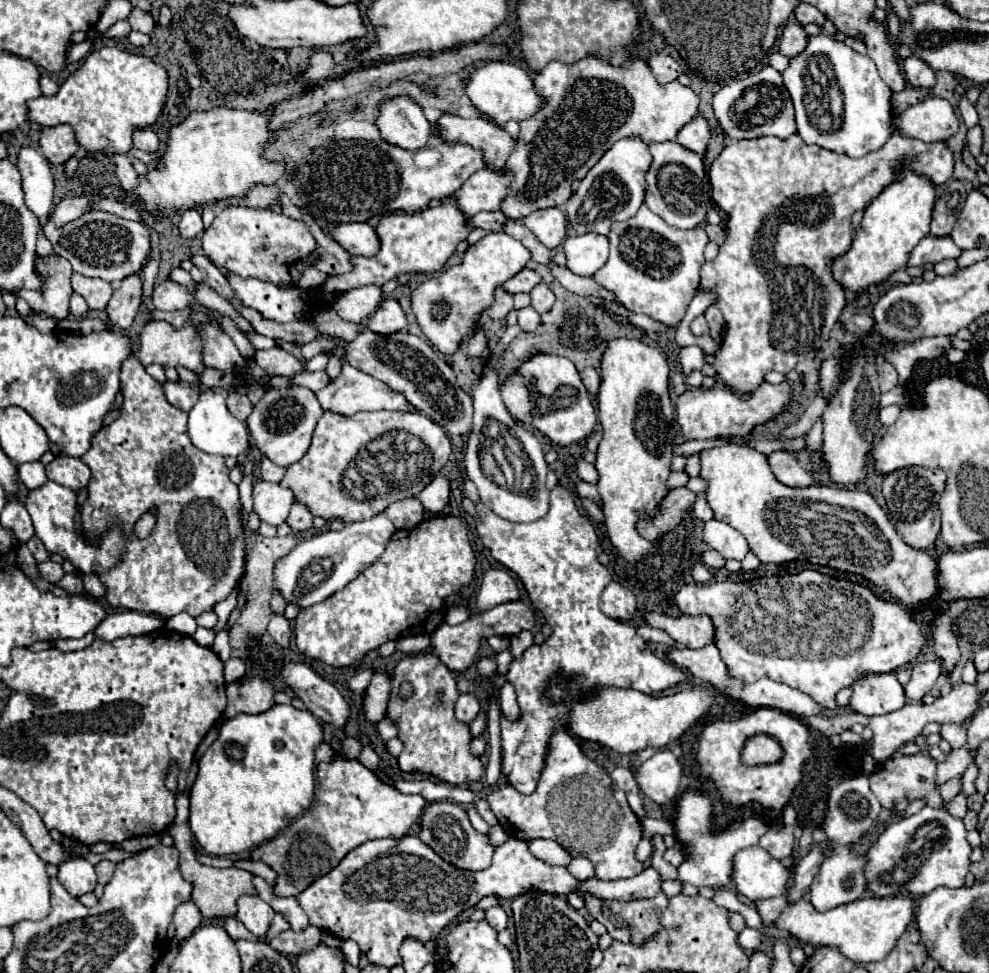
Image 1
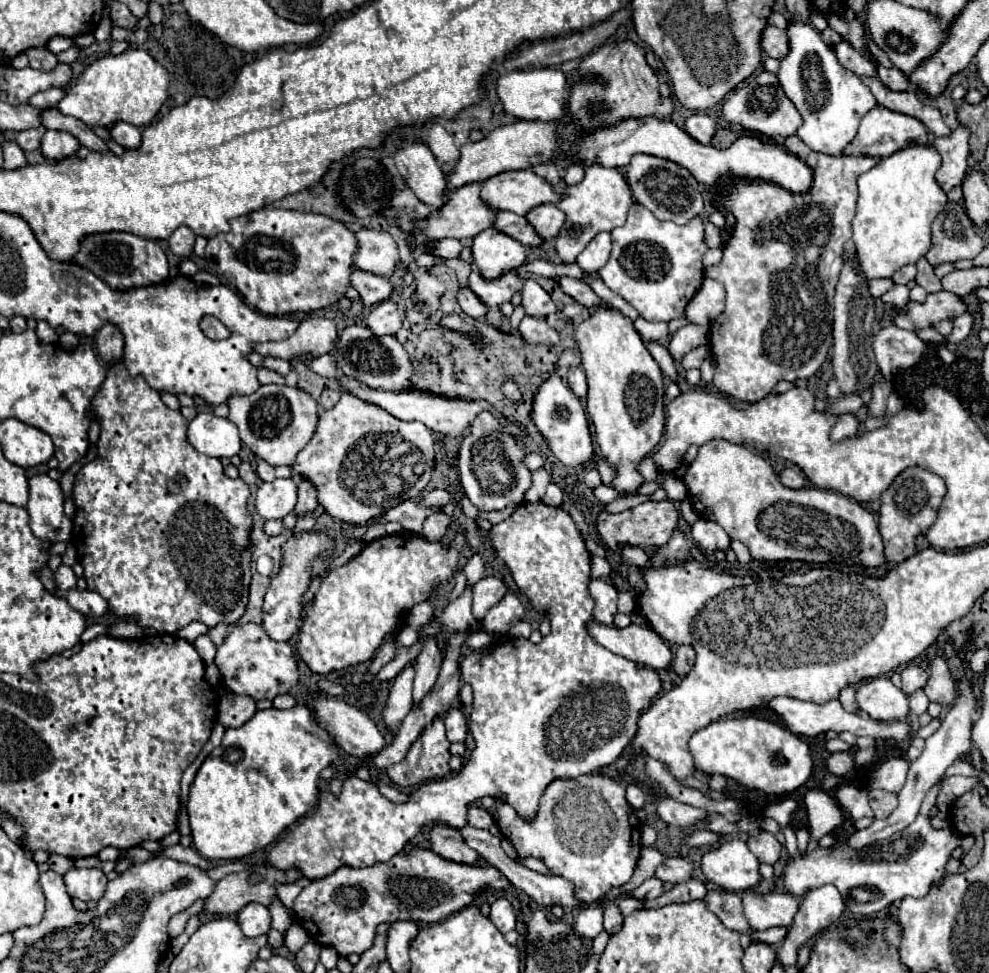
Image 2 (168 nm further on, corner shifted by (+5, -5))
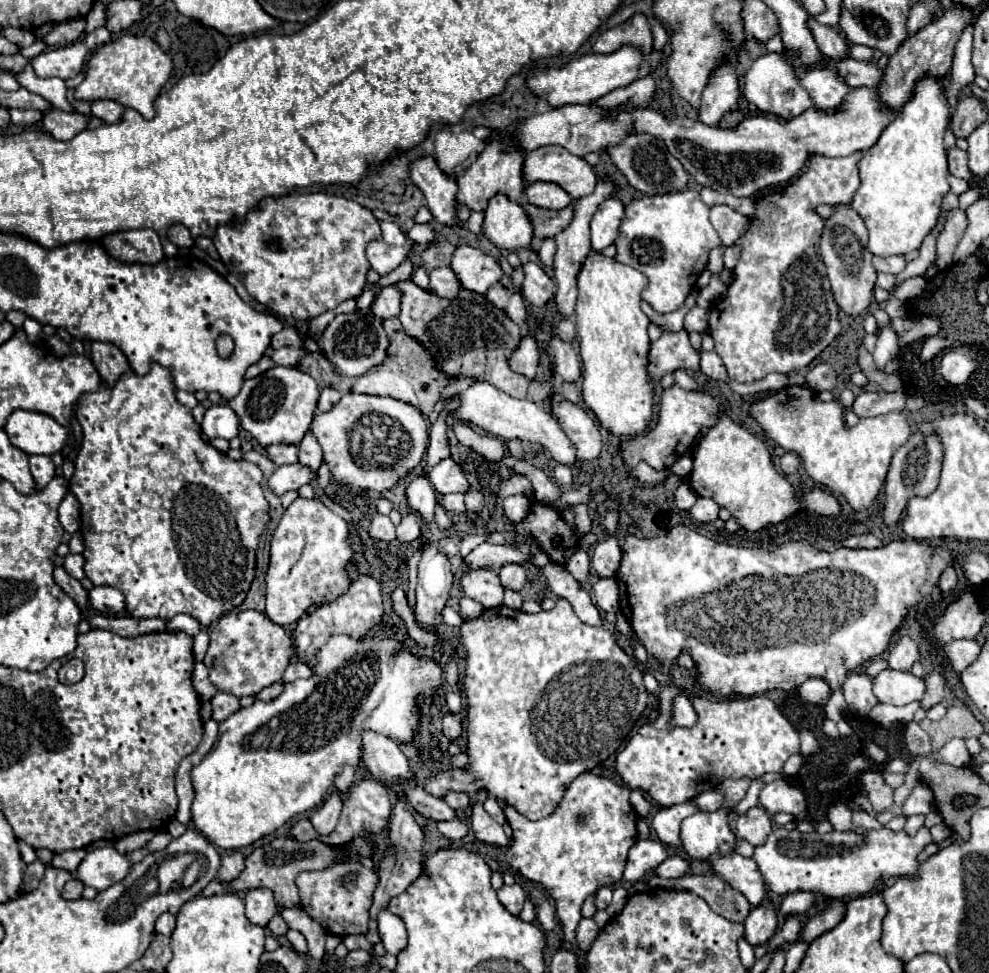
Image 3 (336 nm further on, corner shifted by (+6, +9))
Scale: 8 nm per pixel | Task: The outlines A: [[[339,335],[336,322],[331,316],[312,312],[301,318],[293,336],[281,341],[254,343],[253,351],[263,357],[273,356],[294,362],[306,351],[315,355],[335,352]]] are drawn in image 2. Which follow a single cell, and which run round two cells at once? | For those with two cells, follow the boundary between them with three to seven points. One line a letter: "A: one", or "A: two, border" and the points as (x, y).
A: one

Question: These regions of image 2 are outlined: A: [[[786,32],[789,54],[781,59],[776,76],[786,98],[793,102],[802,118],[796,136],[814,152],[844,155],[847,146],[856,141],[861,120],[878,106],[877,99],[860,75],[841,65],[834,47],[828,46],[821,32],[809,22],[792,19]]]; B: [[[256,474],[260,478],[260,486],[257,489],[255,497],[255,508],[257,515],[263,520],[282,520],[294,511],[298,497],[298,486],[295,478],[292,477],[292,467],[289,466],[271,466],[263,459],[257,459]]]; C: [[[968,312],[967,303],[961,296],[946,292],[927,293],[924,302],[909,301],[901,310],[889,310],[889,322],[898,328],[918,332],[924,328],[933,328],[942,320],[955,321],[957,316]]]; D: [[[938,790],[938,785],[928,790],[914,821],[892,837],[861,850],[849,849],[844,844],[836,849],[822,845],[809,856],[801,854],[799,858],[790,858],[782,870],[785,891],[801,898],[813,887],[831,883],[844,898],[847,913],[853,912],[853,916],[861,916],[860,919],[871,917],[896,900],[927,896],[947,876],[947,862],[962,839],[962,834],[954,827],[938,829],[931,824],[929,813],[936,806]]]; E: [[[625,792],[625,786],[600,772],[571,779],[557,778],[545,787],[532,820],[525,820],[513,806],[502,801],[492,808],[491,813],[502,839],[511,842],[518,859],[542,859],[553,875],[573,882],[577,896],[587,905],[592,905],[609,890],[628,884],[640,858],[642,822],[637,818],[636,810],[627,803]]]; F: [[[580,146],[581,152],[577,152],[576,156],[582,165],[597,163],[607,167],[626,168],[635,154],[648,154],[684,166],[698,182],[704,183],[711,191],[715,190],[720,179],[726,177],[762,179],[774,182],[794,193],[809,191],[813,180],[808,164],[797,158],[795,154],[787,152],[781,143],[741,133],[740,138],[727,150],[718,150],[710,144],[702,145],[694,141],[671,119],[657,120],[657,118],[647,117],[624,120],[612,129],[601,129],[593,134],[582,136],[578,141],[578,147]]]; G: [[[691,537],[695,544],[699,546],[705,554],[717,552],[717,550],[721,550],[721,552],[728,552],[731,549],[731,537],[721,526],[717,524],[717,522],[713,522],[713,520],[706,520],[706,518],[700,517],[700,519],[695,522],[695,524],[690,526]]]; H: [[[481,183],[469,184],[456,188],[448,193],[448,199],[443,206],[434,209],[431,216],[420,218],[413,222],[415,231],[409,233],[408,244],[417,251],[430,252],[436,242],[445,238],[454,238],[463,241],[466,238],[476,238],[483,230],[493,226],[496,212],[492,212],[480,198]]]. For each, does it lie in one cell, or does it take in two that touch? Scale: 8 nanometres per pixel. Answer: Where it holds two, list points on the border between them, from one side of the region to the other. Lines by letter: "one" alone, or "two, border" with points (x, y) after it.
A: one
B: two, border (292, 477), (276, 478), (261, 482)
C: one
D: one
E: one
F: one
G: one
H: one

